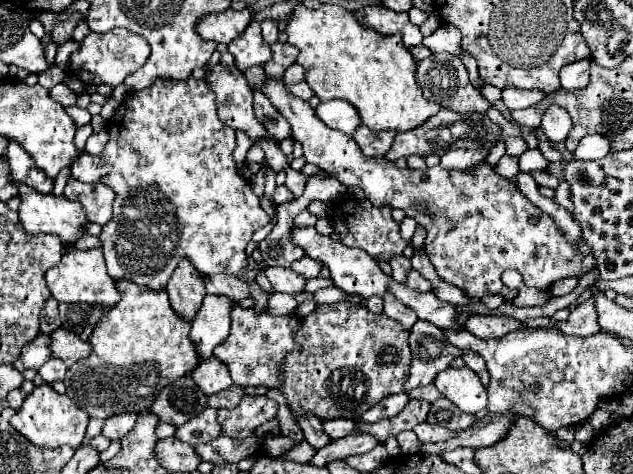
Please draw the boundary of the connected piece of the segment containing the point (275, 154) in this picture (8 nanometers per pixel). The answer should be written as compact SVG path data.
M263 138L263 140L255 142L255 144L263 148L263 152L265 152L265 160L269 162L269 166L271 166L275 172L281 172L281 170L287 172L289 164L287 164L287 158L285 158L285 154L283 154L283 150L281 150L281 146L279 146L277 142L273 142L273 140L265 140L265 138Z

